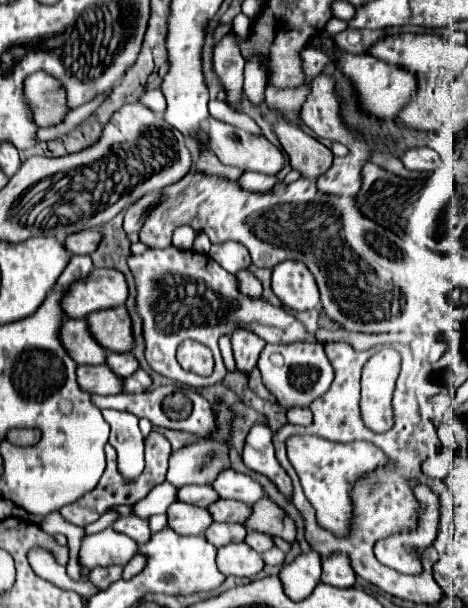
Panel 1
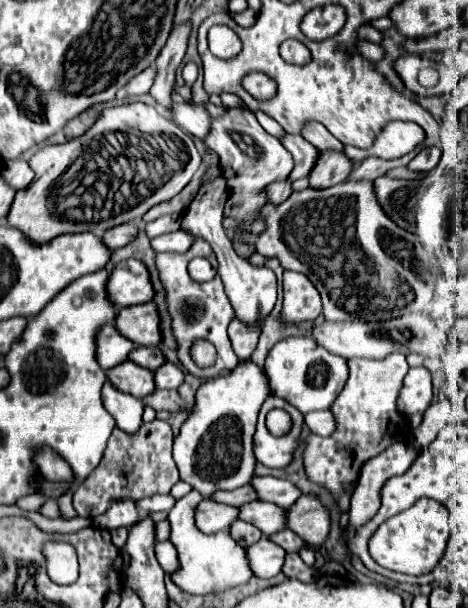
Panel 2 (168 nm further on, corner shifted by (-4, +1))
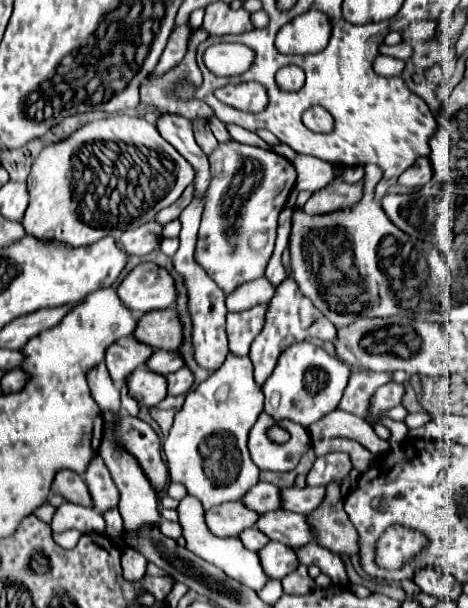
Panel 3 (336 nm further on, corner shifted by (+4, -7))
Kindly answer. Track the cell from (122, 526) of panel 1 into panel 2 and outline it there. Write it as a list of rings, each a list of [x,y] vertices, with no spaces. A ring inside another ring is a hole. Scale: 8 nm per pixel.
[[[118,499],[112,501],[108,511],[94,517],[94,525],[102,527],[102,529],[116,529],[116,527],[132,527],[132,523],[136,523],[136,519],[140,519],[138,507],[134,499]]]

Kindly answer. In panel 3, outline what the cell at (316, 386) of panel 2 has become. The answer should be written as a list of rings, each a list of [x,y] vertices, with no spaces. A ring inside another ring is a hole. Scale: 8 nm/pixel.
[[[308,341],[294,343],[288,351],[284,351],[284,355],[280,355],[272,375],[262,385],[266,397],[264,411],[276,421],[290,419],[302,427],[308,427],[338,407],[342,391],[348,383],[348,369],[350,367],[346,363]]]

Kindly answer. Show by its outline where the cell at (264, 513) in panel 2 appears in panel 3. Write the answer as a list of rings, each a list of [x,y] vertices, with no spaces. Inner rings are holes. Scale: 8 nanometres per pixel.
[[[282,509],[262,513],[260,519],[256,521],[256,529],[264,531],[264,535],[268,535],[270,541],[278,541],[288,547],[300,547],[314,539],[306,515],[298,515]]]

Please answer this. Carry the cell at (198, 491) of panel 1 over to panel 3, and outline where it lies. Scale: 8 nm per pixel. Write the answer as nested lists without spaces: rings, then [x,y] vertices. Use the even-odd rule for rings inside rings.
[[[256,483],[240,501],[256,513],[266,513],[280,507],[280,489],[272,483]]]

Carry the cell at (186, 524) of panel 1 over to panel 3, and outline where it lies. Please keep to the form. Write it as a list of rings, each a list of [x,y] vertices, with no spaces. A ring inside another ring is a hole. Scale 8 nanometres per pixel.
[[[238,501],[216,505],[204,513],[208,529],[216,537],[236,537],[240,531],[254,527],[258,513],[246,509]]]

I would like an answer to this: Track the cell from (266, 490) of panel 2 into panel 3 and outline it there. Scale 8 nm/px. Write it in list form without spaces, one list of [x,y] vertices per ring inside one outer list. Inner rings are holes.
[[[288,487],[288,489],[280,489],[280,499],[284,499],[284,507],[288,511],[294,513],[310,513],[312,509],[316,509],[324,497],[326,487]]]

